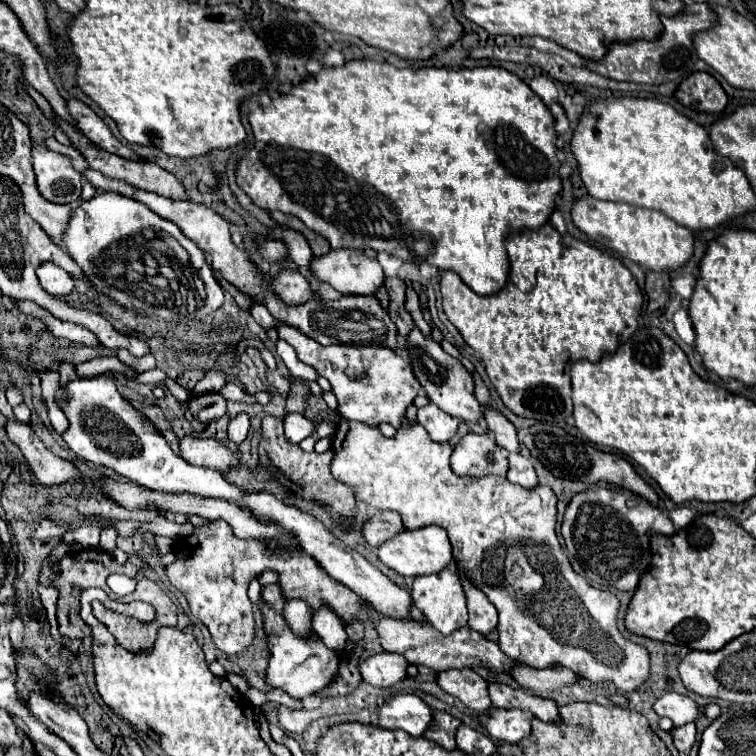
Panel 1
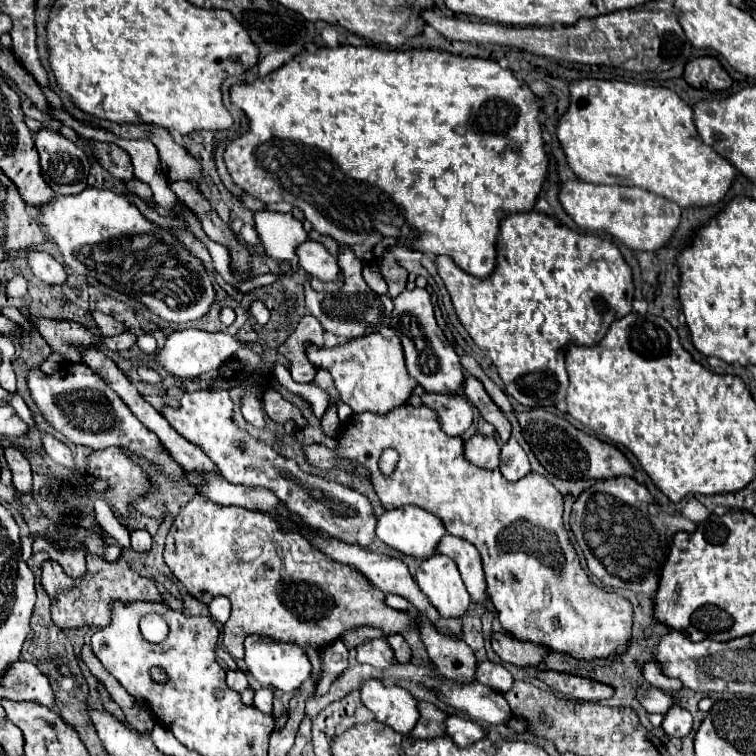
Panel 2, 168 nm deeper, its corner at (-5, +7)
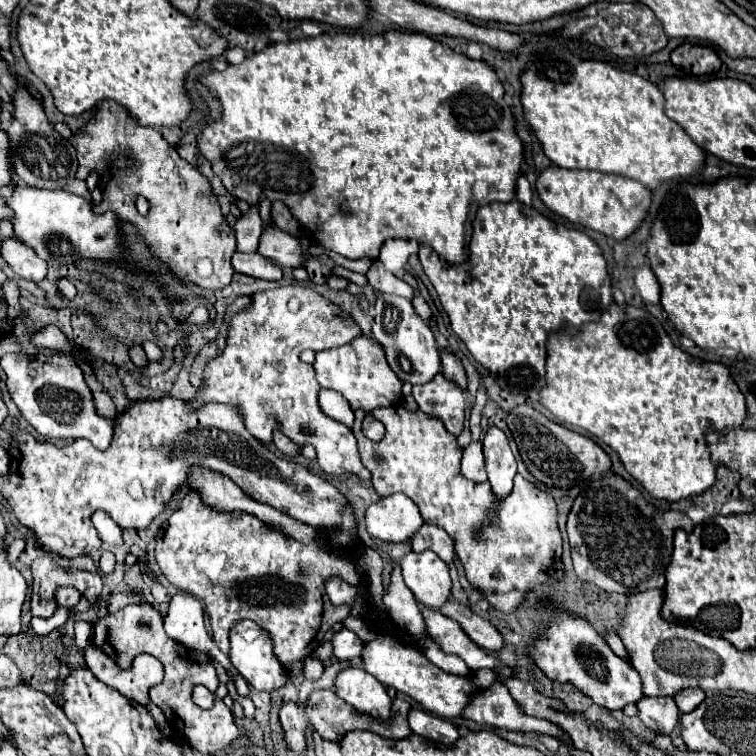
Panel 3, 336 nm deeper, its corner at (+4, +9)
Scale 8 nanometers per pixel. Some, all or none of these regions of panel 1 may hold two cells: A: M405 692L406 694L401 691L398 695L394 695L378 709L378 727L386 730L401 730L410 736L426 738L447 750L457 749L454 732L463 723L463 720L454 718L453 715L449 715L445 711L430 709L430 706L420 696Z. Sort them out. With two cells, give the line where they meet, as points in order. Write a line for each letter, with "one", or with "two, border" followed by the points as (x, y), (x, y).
A: two, border (432, 709), (429, 723), (422, 732), (422, 737)

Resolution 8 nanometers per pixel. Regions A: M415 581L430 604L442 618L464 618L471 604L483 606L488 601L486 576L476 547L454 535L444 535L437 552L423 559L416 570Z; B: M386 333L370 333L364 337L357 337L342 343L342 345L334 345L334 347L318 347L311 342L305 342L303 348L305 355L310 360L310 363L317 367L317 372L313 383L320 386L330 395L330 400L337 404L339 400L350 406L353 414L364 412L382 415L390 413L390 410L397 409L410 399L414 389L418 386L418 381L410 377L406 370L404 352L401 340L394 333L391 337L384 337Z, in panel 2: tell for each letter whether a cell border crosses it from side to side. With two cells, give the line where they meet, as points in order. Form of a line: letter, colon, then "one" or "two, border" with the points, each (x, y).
A: two, border (436, 552), (447, 555), (455, 563), (471, 603)
B: two, border (317, 368), (320, 366), (330, 375), (340, 399)

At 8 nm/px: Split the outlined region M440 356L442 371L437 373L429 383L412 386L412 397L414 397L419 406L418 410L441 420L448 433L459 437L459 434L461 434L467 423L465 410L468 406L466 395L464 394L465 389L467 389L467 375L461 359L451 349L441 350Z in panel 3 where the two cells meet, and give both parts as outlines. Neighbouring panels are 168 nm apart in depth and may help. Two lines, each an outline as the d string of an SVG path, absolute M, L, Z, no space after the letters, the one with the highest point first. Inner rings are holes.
M451 349L440 351L441 370L440 373L450 381L454 381L460 389L467 389L467 375L463 368L461 359Z
M439 372L429 383L412 386L412 397L414 397L419 406L418 410L441 420L448 433L459 437L459 434L461 434L461 431L463 431L467 423L465 410L468 406L464 391L465 390L458 388L454 381L450 381Z

